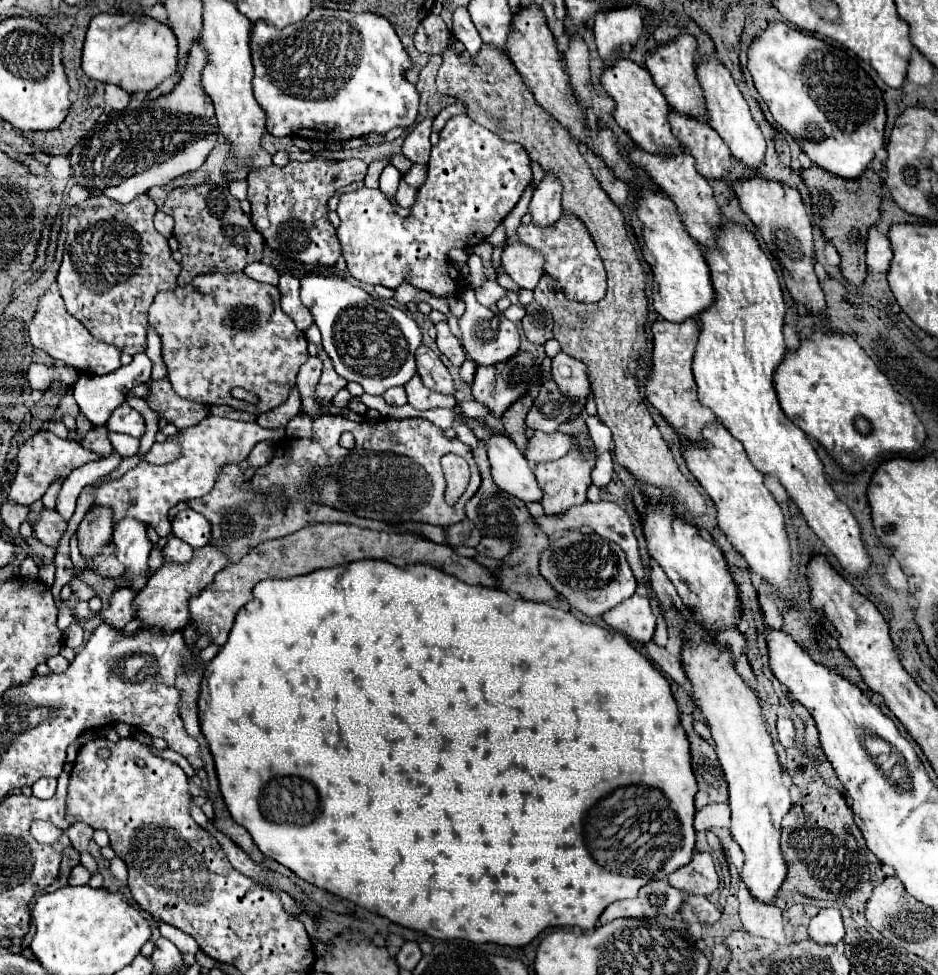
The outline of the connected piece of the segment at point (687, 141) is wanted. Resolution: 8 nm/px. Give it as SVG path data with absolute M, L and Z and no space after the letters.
M670 112L672 134L688 148L696 160L696 170L710 180L726 180L732 170L732 154L724 140L706 122Z

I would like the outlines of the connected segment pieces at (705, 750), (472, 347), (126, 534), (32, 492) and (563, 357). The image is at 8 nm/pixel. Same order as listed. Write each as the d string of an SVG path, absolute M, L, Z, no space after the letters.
M696 732L688 734L688 742L690 742L690 756L692 756L692 770L698 782L696 808L700 810L702 806L712 802L726 802L728 800L726 778L718 764L714 746L708 744L704 738L700 738Z
M466 288L460 294L460 298L466 302L466 312L460 318L460 330L462 330L462 342L468 358L472 358L478 366L490 366L514 356L518 352L518 342L520 342L516 324L510 322L502 312L494 312L478 304L472 288Z
M126 518L126 520L120 520L116 526L114 526L114 534L112 534L112 544L116 548L116 558L124 564L126 572L124 572L124 578L128 580L128 588L132 590L142 590L148 582L148 574L150 574L150 568L148 568L148 554L152 550L152 544L150 540L146 538L146 526L140 524L138 520L134 518Z
M38 432L18 452L18 470L16 470L16 476L12 480L8 498L18 502L18 504L30 506L32 502L42 498L42 494L46 492L46 488L50 486L52 480L66 478L74 468L78 468L90 460L98 460L98 458L100 456L82 448L82 444L78 444L74 440L62 440L62 438L54 436L52 432Z
M558 352L552 358L552 380L560 386L562 394L578 400L580 404L586 402L586 396L590 394L590 382L582 362L564 352Z

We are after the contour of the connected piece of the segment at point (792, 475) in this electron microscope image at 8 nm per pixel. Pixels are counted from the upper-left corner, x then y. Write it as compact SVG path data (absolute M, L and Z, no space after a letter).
M726 220L726 226L718 236L718 250L706 250L704 256L708 258L708 266L712 272L712 284L716 288L716 304L708 308L700 316L700 338L696 346L694 356L694 378L698 384L698 402L706 408L710 408L722 426L728 428L728 432L738 438L750 458L750 462L766 476L774 476L784 490L790 494L792 502L800 508L804 520L814 530L814 534L826 544L826 548L836 556L840 566L852 574L854 578L866 578L870 570L870 554L862 542L860 526L856 518L852 516L850 508L838 500L832 486L826 482L824 466L810 444L808 436L794 426L786 414L780 408L778 394L774 388L774 372L778 364L786 358L786 342L784 342L784 318L786 318L786 306L782 298L782 288L778 274L770 262L770 258L762 252L756 238L746 232L740 224L732 224Z

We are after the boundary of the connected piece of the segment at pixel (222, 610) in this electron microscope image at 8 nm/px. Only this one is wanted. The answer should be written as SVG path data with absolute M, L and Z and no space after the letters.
M314 524L314 526L306 526L294 534L288 534L284 538L258 544L238 564L228 564L224 570L220 570L214 576L214 582L210 586L200 590L198 596L190 598L190 602L188 602L190 618L200 636L208 636L212 640L212 644L222 646L232 628L236 608L242 608L250 600L250 592L260 580L264 580L264 578L286 580L286 578L294 578L300 574L310 574L318 568L334 568L334 566L342 566L348 562L364 560L364 558L386 560L400 568L406 568L412 564L426 564L426 566L444 570L446 574L456 576L458 580L462 580L466 584L480 584L480 586L490 586L490 588L498 586L496 578L486 568L482 568L478 562L456 554L456 564L454 564L454 550L450 546L422 540L416 536L408 536L408 534L396 534L396 532L388 534L388 532L364 530L364 528L348 526L348 524Z

